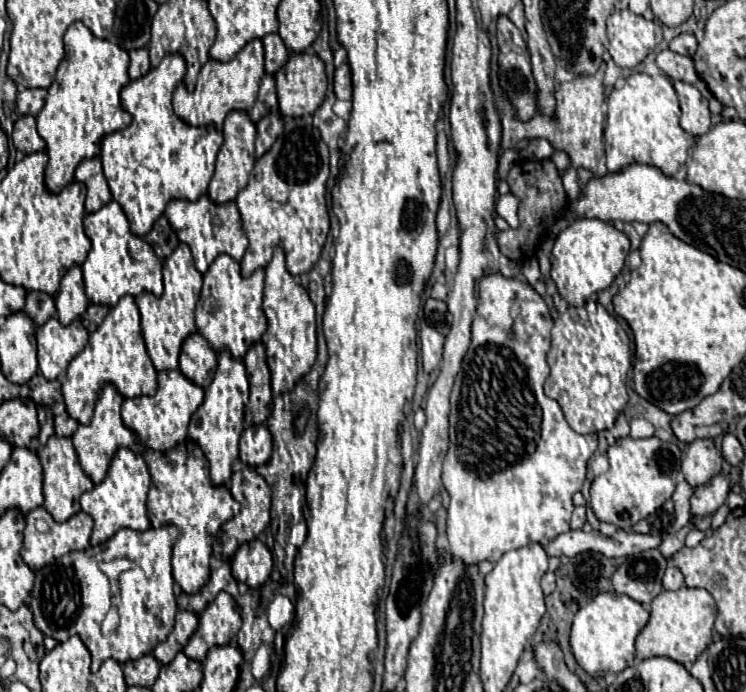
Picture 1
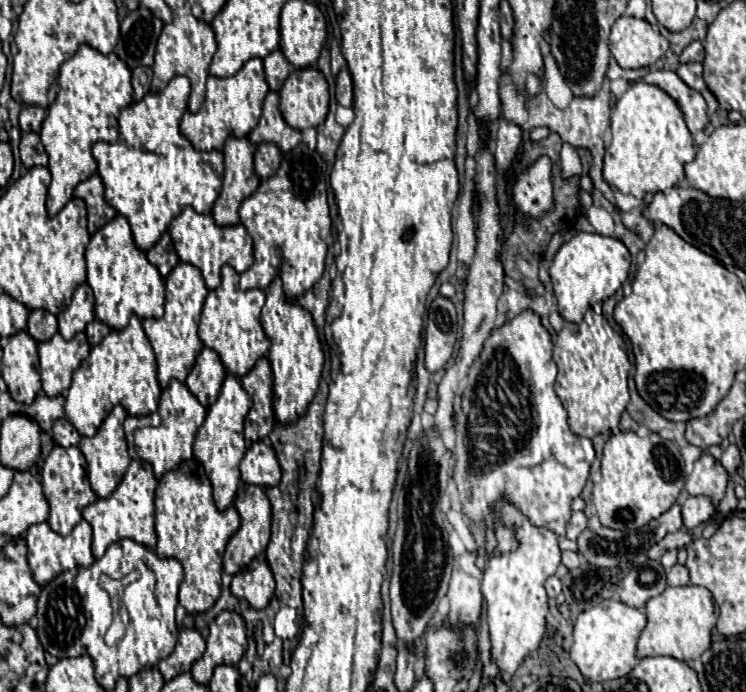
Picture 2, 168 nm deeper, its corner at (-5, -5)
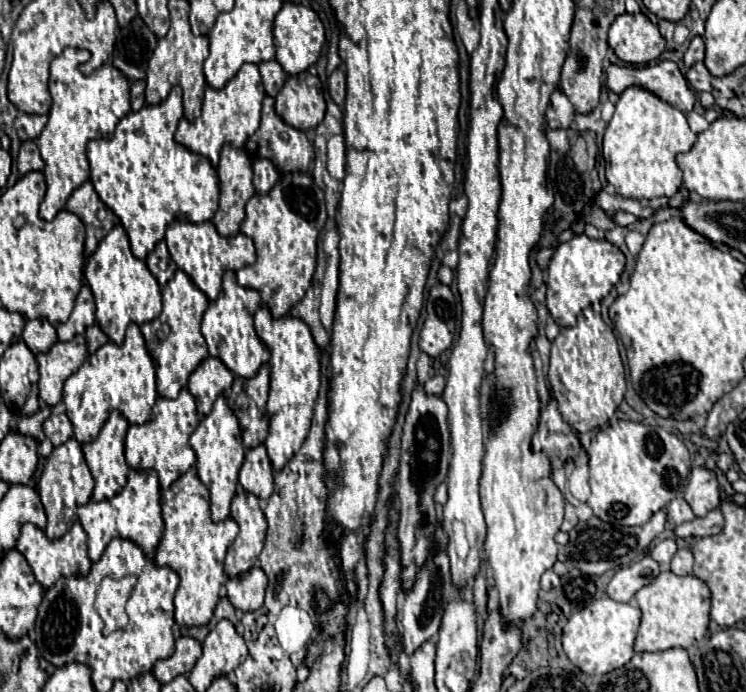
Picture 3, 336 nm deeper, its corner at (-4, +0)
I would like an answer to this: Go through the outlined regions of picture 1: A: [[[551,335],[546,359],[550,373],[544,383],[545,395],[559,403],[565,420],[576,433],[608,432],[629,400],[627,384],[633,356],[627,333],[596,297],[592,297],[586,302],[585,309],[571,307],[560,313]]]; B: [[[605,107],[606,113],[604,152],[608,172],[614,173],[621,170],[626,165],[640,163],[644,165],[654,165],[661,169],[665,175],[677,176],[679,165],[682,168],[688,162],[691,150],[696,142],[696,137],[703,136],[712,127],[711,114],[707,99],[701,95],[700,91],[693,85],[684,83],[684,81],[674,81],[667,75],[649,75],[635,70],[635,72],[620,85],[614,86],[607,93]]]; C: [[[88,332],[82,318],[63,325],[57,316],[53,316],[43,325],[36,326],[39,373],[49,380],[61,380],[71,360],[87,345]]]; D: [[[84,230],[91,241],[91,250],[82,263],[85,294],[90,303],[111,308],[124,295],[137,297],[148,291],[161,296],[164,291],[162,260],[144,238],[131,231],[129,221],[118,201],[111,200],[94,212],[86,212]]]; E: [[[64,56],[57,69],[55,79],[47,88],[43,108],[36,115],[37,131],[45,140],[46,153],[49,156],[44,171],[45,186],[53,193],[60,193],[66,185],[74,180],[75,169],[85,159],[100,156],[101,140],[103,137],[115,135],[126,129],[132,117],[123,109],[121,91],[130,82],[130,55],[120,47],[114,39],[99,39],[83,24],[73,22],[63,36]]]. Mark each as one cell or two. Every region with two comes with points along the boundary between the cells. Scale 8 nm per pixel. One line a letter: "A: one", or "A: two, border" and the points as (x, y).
A: one
B: two, border (673, 82), (672, 86), (676, 92), (681, 112), (679, 124), (695, 138)
C: one
D: one
E: one

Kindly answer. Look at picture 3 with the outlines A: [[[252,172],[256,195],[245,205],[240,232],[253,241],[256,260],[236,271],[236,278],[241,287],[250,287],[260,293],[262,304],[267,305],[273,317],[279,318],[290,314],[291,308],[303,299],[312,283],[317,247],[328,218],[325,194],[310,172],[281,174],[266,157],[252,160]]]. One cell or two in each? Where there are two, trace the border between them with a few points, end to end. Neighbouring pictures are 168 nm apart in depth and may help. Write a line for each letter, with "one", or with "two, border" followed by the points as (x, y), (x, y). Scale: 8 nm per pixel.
A: two, border (282, 174), (266, 193), (256, 194)

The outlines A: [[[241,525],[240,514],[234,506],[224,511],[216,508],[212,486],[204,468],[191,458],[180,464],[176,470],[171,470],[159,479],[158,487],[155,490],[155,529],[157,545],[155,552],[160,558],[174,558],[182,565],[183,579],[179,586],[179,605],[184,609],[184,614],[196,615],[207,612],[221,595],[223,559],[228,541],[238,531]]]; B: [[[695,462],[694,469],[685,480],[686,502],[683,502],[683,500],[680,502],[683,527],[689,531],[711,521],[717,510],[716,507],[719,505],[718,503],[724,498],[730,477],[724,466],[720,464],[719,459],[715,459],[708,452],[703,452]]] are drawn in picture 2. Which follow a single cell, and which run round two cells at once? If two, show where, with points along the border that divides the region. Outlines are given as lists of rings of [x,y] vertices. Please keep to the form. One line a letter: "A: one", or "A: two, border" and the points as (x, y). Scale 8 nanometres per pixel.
A: one
B: two, border (686, 496), (706, 496), (715, 507)

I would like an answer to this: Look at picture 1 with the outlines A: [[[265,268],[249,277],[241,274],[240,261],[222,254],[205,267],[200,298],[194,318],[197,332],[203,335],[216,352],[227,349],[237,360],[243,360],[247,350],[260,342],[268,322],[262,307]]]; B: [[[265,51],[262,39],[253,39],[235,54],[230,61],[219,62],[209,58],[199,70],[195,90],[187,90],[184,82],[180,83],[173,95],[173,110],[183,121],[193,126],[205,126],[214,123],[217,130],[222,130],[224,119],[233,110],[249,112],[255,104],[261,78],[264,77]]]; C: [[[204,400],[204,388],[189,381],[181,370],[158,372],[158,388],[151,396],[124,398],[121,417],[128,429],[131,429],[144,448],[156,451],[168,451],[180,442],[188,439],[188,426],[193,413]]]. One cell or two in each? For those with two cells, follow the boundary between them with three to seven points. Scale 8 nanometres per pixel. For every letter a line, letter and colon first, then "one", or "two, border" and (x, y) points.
A: one
B: one
C: one

